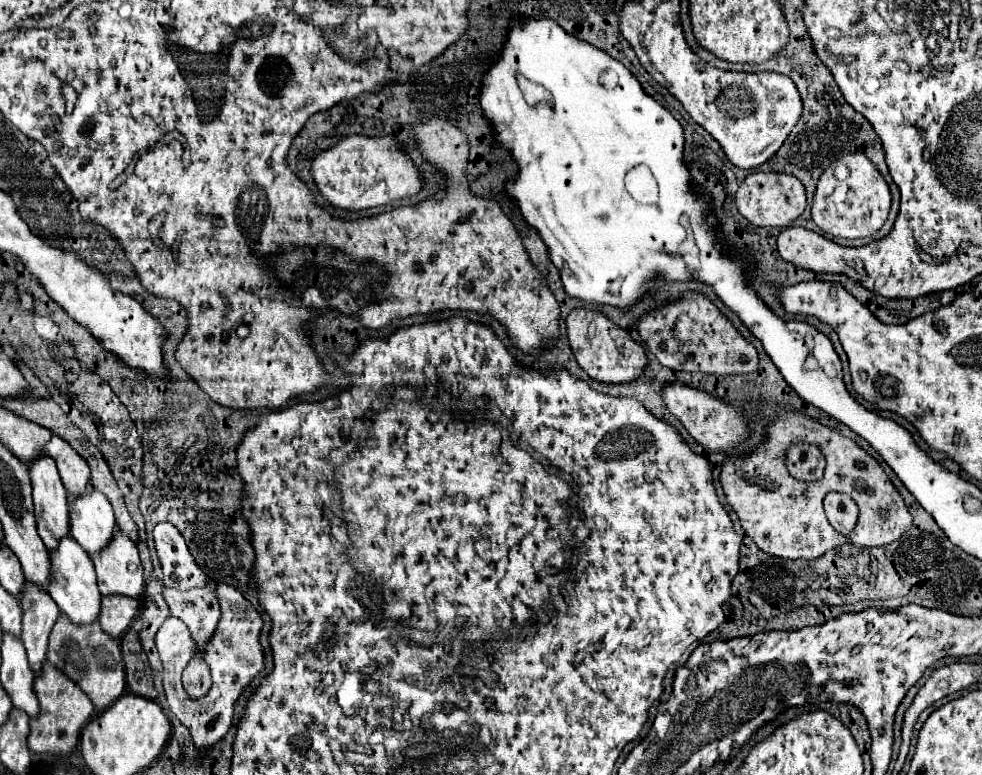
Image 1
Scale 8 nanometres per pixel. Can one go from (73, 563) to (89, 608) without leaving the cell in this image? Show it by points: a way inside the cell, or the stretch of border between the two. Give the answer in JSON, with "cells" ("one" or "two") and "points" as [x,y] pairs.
{"cells":"one","points":[[78,585],[89,603]]}

